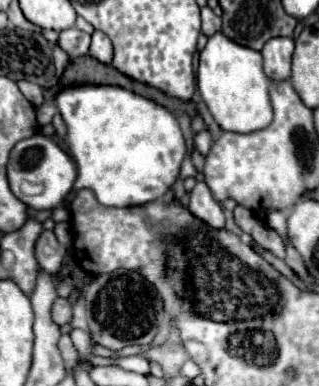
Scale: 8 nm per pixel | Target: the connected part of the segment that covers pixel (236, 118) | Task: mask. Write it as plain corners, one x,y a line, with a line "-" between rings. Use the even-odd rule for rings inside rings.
217,32
207,40
199,56
197,86
203,102
207,104
213,120
227,132
257,132
271,124
273,110
269,102
269,78
263,74
263,58
257,50
231,42
225,34

